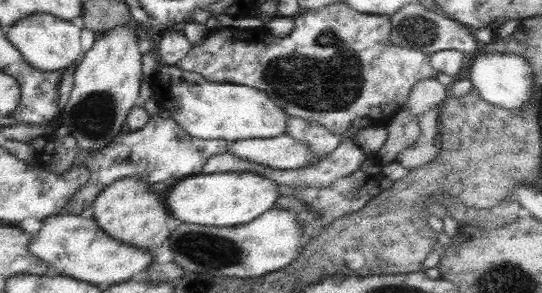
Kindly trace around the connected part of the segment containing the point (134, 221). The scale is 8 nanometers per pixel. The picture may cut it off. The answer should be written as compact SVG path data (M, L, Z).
M135 176L119 178L117 182L111 182L107 188L103 188L101 194L93 200L93 220L107 236L123 244L129 244L133 248L155 250L171 234L171 230L165 228L165 218L169 216L169 210L161 198L161 192L153 192L147 182L141 182Z

